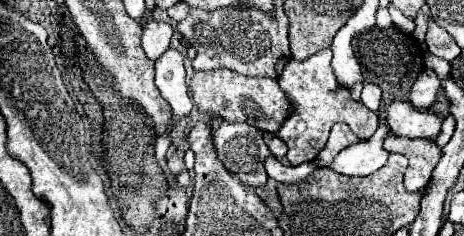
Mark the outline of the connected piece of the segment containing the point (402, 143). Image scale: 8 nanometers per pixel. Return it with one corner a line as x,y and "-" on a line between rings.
387,134
385,150
407,156
409,160
409,166
405,170
407,192
421,192
425,188
425,182
429,182
433,168
441,160
441,150
431,140
409,140
409,138

